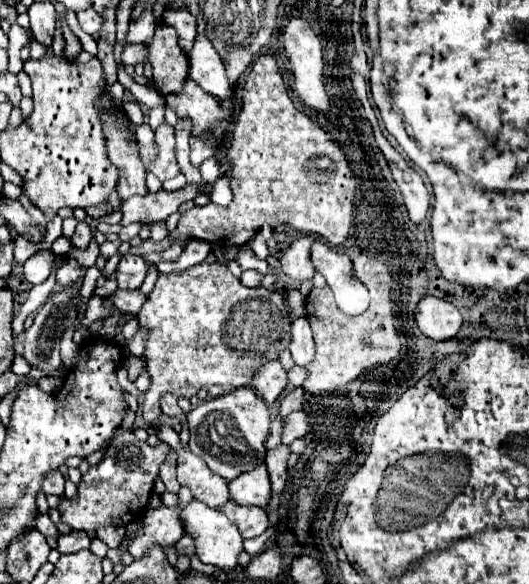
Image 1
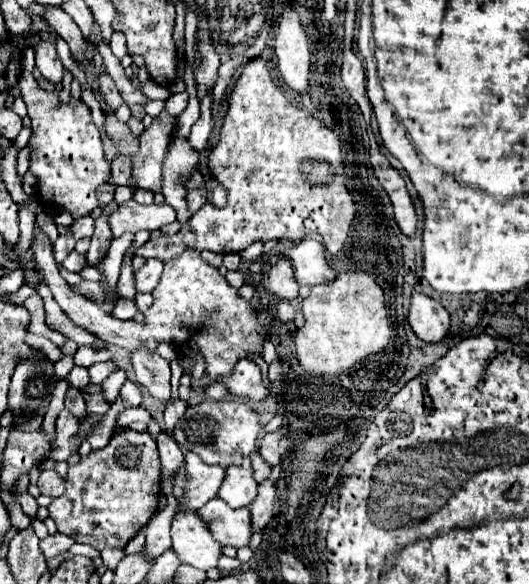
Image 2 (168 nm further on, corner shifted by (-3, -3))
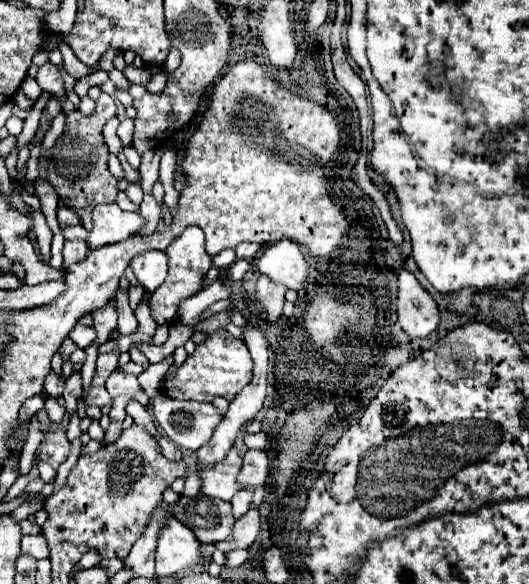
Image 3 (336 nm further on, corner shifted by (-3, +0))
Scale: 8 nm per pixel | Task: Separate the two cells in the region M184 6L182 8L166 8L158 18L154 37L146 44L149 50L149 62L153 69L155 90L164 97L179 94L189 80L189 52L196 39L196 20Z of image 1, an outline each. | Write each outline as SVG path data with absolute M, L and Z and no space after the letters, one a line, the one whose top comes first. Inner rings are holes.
M184 6L182 8L166 8L158 18L161 25L171 26L176 29L178 34L179 46L183 48L184 52L189 53L192 50L196 39L196 20Z
M158 23L155 30L154 37L146 44L155 90L164 97L179 94L189 80L189 53L179 46L176 29Z

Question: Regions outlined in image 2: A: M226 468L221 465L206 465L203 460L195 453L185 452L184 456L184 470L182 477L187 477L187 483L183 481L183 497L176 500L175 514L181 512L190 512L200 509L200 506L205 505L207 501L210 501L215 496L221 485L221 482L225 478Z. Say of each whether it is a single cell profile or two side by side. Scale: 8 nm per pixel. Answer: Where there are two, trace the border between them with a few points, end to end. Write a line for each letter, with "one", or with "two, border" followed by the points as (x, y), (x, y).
A: one

